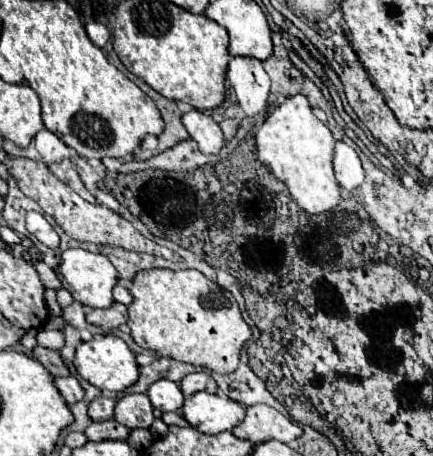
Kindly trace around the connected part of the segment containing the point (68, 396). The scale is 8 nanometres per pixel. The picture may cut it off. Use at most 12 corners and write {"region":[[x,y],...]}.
{"region":[[57,377],[59,393],[69,405],[85,397],[75,377]]}

